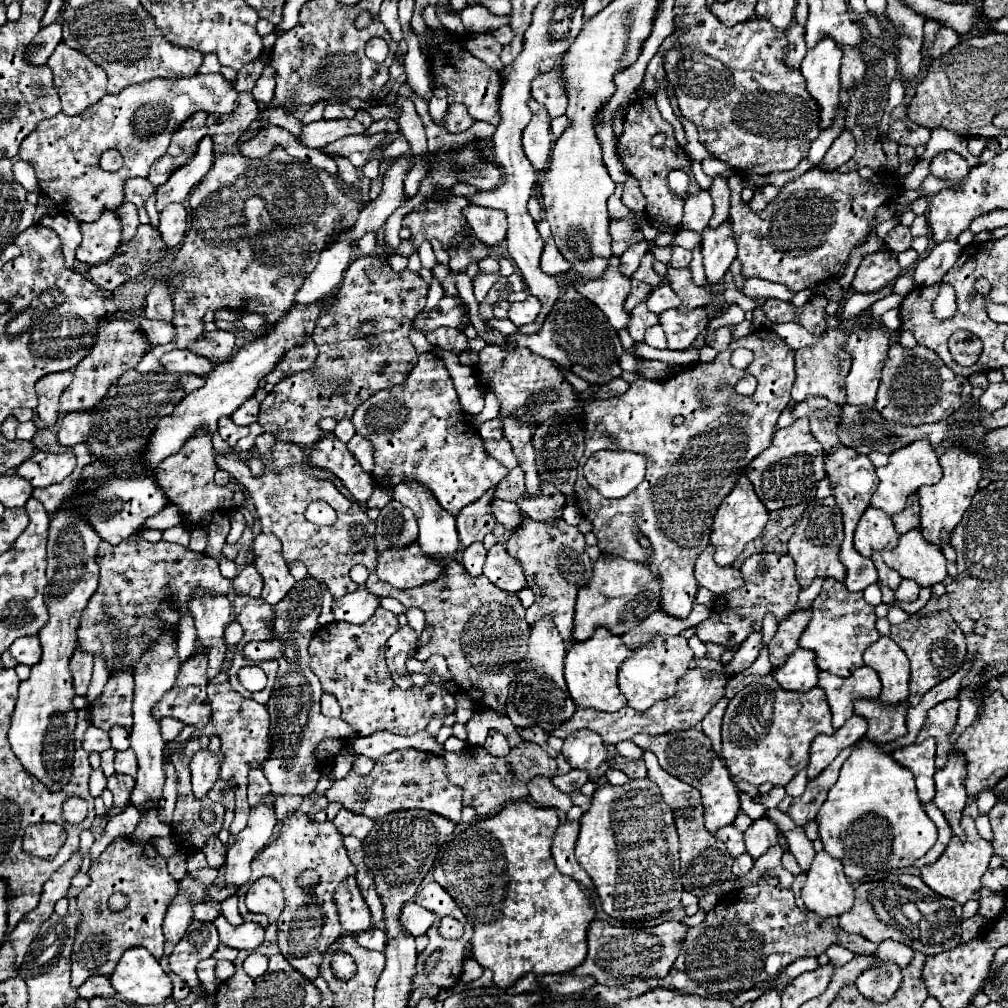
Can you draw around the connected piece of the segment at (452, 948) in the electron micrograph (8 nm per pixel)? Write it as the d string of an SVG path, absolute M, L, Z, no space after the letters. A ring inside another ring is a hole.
M466 922L464 924L464 936L460 940L446 940L438 934L438 926L430 926L428 930L428 946L430 950L424 952L434 952L434 948L442 948L442 960L440 964L430 972L430 974L422 974L422 964L426 960L428 954L418 954L416 960L416 975L412 979L412 987L418 987L434 984L440 990L448 990L454 988L456 984L460 984L460 974L462 974L462 964L464 964L464 946L466 942L472 938L472 926Z

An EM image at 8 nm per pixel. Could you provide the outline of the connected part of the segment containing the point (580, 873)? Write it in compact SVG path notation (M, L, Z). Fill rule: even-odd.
M562 822L556 830L556 836L554 836L552 856L556 860L556 868L562 874L574 878L584 888L594 890L592 878L580 868L580 864L574 858L574 846L576 846L576 840L578 840L578 832L580 832L580 822Z

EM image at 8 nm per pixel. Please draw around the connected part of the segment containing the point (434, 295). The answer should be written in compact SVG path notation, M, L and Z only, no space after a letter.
M432 280L432 284L430 284L430 290L428 290L428 302L426 302L426 308L422 310L422 312L428 312L428 310L432 310L438 302L440 302L440 298L444 296L444 290L442 290L442 286L440 286L440 282L436 282L436 280Z

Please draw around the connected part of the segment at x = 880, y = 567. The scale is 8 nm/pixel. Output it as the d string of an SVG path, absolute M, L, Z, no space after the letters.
M874 552L874 554L872 554L872 562L874 562L876 570L878 570L878 578L880 578L886 586L890 586L892 590L896 590L896 584L900 584L900 580L902 580L900 574L898 574L894 568L888 568L888 566L884 564L880 552Z

